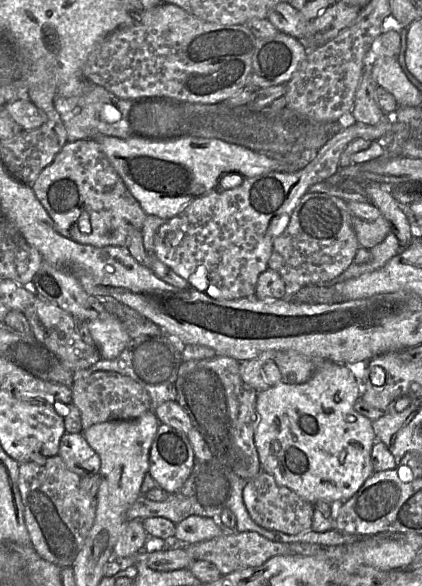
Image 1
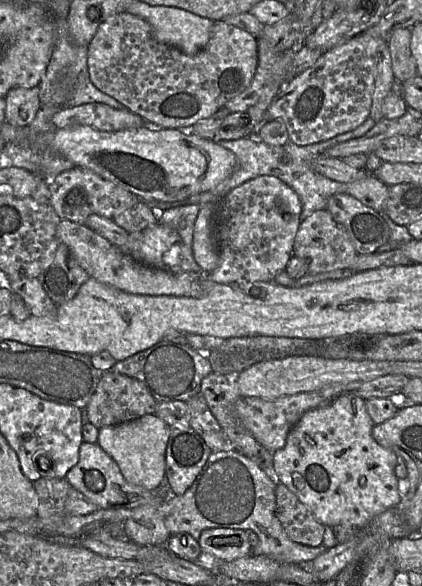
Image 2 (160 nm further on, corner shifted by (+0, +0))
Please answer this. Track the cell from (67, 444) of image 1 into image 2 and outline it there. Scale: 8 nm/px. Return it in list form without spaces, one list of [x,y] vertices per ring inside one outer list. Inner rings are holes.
[[[83,441],[79,448],[79,460],[67,473],[70,485],[82,492],[101,509],[132,509],[147,503],[151,491],[131,484],[123,477],[119,466],[97,443]]]

